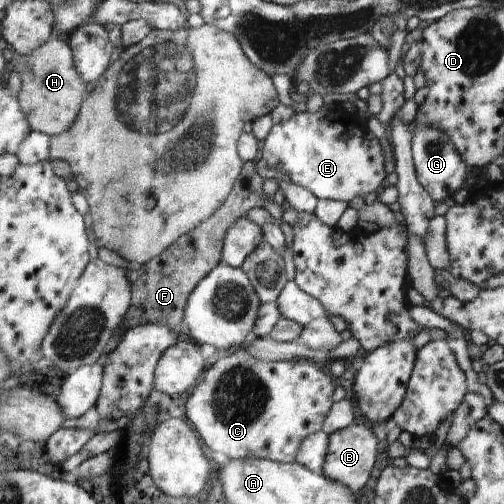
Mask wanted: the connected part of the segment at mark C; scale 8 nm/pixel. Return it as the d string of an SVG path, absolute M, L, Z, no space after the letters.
M244 348L235 349L214 364L197 389L191 392L187 402L187 417L202 434L203 442L213 452L221 452L231 460L248 458L272 460L280 463L296 463L299 450L310 434L322 431L322 424L332 408L332 378L318 370L320 364L308 360L264 362L254 358Z

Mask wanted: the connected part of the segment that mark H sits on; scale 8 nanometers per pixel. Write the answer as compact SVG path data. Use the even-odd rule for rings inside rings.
M52 40L32 56L23 56L14 61L14 70L24 72L24 90L20 92L22 106L29 115L34 131L60 136L70 131L84 100L88 98L88 82L78 70L74 50L66 40Z

